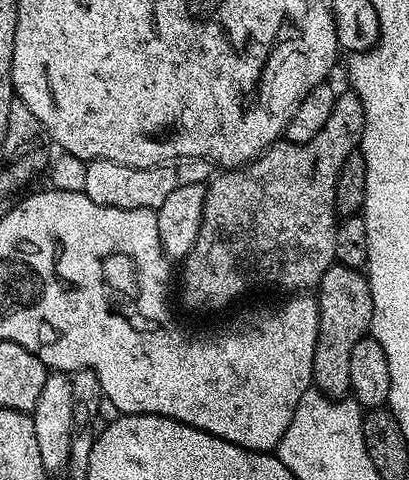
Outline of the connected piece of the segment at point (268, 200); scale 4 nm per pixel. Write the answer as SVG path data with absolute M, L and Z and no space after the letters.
M343 89L335 97L332 104L332 116L328 116L328 121L324 123L324 128L312 136L312 140L307 142L288 142L279 140L273 146L255 158L253 162L247 162L244 166L237 168L226 168L221 171L222 175L211 177L206 186L206 199L204 200L204 212L202 213L202 223L200 232L196 236L196 244L192 244L190 251L186 253L182 266L182 302L190 310L222 310L225 306L230 306L246 289L250 282L254 286L279 286L286 292L310 292L317 287L318 282L328 272L328 268L335 265L334 253L336 252L336 215L334 212L334 201L336 200L336 176L340 176L340 164L348 160L348 156L359 149L364 132L364 104L360 96L353 90Z

